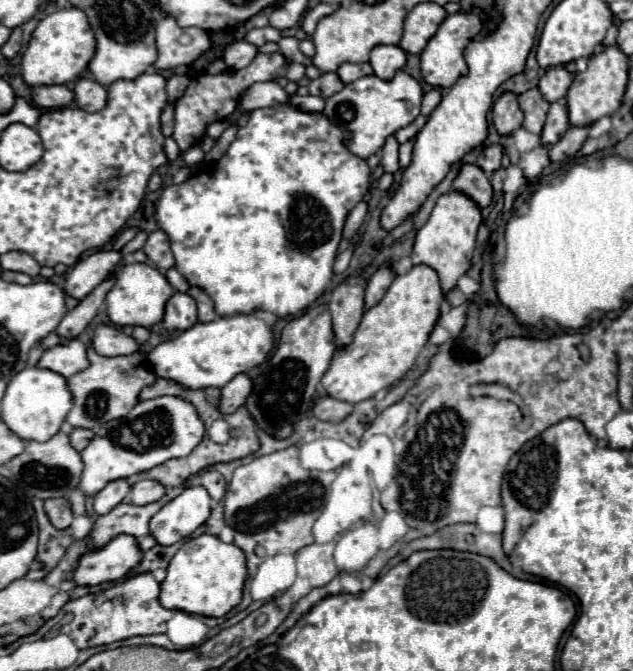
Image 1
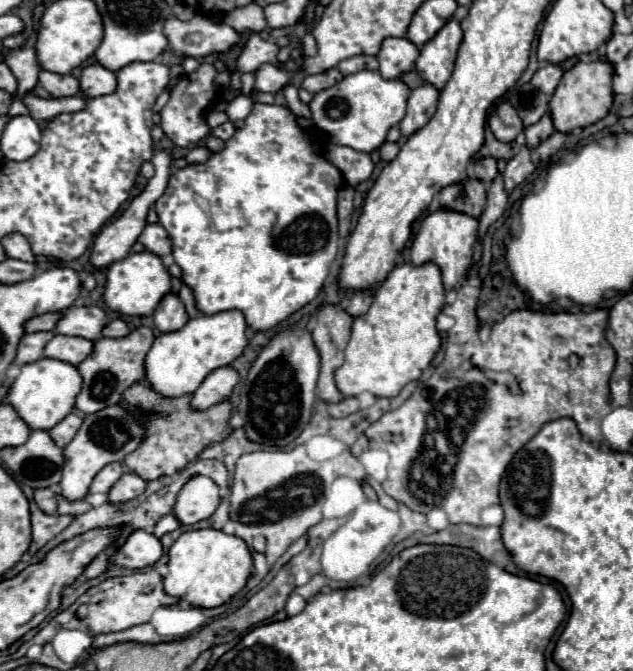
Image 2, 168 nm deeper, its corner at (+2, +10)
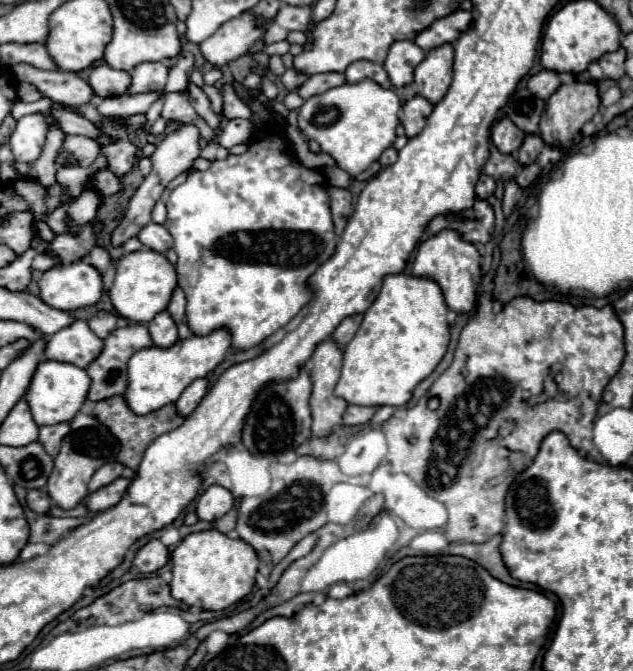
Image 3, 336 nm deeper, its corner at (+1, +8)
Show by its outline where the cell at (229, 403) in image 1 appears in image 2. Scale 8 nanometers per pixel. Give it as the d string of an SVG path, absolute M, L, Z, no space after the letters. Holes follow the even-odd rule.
M230 366L216 368L196 388L196 392L192 394L190 406L194 410L204 410L204 408L210 408L212 404L222 402L224 398L228 398L232 394L232 388L236 386L236 382L238 382L236 370L232 370Z

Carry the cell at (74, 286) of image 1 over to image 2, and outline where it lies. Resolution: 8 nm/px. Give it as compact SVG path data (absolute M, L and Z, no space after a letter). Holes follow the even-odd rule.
M156 148L156 150L154 150L154 156L152 156L152 160L150 160L150 162L154 164L156 172L154 172L154 176L148 180L146 188L144 188L144 190L142 190L142 192L140 192L140 194L130 202L130 206L128 206L128 208L126 208L118 218L114 218L110 224L106 224L106 226L100 230L100 234L96 236L94 246L92 246L92 252L90 252L90 262L92 262L92 266L94 266L94 268L106 268L106 266L110 266L112 262L122 260L122 258L130 252L132 244L138 240L140 232L142 232L142 230L144 230L144 226L146 226L148 210L152 208L152 204L156 202L156 198L160 198L160 194L164 194L166 184L168 184L168 178L170 178L172 154L170 154L168 150Z

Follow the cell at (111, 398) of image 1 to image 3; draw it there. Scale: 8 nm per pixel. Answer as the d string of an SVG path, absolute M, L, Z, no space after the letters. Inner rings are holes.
M129 324L127 328L117 328L113 330L105 342L103 342L103 350L101 354L87 366L87 374L91 378L91 388L89 388L89 396L87 400L91 402L101 402L107 400L111 396L117 394L125 394L127 390L127 360L141 348L151 346L153 340L149 336L149 330L145 330L145 324Z

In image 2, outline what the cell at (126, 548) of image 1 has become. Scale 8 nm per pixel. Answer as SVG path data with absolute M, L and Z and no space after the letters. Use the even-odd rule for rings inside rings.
M134 530L126 544L116 550L114 564L120 564L124 568L146 568L154 566L162 556L162 544L160 540L146 532L146 530Z

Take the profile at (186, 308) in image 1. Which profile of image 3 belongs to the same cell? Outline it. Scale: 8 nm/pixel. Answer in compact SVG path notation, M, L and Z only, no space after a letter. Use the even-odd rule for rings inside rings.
M167 310L159 312L149 322L149 332L151 332L153 344L159 346L159 348L169 348L169 344L177 342L177 324Z

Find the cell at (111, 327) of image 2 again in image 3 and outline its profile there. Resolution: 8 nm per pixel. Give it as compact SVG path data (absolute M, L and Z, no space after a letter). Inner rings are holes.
M97 312L91 320L89 320L89 328L99 336L105 338L109 336L109 332L113 332L117 328L117 316L109 314L109 312Z

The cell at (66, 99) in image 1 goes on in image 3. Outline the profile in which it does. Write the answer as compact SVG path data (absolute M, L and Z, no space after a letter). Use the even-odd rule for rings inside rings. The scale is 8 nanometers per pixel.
M21 64L19 74L15 74L17 80L25 80L37 90L51 98L53 102L59 102L63 106L81 106L87 104L93 96L93 90L89 84L79 78L73 72L61 72L61 70L39 70L31 64Z

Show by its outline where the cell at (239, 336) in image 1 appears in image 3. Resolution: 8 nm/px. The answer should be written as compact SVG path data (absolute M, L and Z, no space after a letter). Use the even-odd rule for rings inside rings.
M217 328L205 336L191 336L187 340L177 340L169 348L149 346L135 352L129 360L129 388L125 392L125 400L129 400L129 408L137 414L149 414L153 410L163 408L165 404L177 402L185 388L197 380L207 376L215 366L219 366L227 352L231 350L231 332L227 328Z

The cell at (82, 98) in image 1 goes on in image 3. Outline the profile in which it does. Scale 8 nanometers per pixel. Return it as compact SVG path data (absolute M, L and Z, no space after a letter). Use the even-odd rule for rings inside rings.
M101 64L93 68L89 74L89 86L93 88L93 94L107 98L107 96L121 96L129 88L129 74L121 70L113 70L107 64Z

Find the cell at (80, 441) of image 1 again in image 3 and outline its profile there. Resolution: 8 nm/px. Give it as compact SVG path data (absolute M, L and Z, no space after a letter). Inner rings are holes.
M61 422L61 424L55 424L55 426L43 426L39 428L39 440L43 444L43 448L55 458L59 448L61 448L61 442L63 438L69 434L71 426L69 422Z

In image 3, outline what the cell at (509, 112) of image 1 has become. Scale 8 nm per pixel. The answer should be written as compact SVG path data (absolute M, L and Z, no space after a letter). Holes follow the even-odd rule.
M501 118L491 128L491 140L503 154L513 154L525 138L525 132L519 130L509 118Z

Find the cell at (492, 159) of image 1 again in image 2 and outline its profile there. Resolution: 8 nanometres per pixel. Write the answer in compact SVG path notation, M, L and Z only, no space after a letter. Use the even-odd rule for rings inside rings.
M484 158L484 160L474 162L474 172L476 172L476 178L478 178L480 182L490 184L490 182L498 176L496 160L494 160L494 158Z

